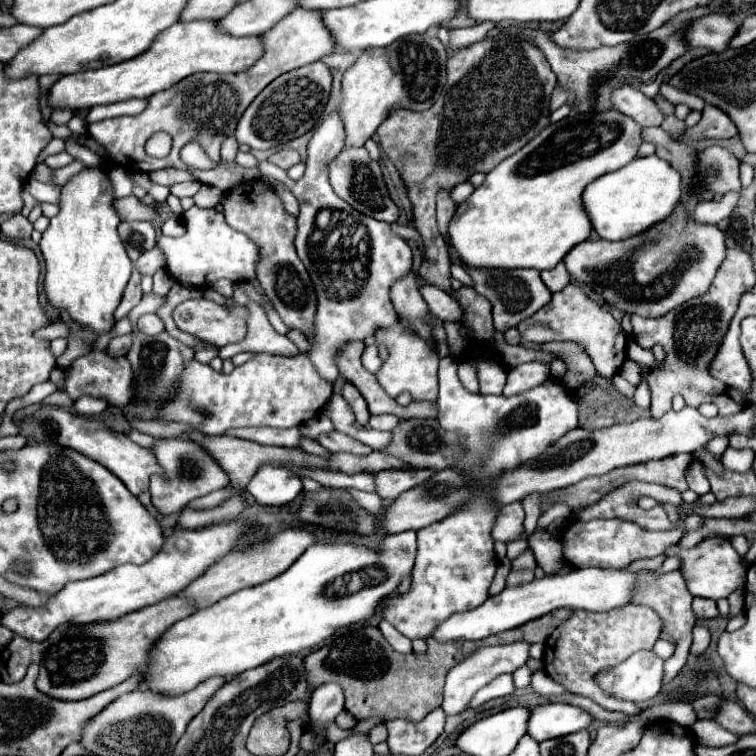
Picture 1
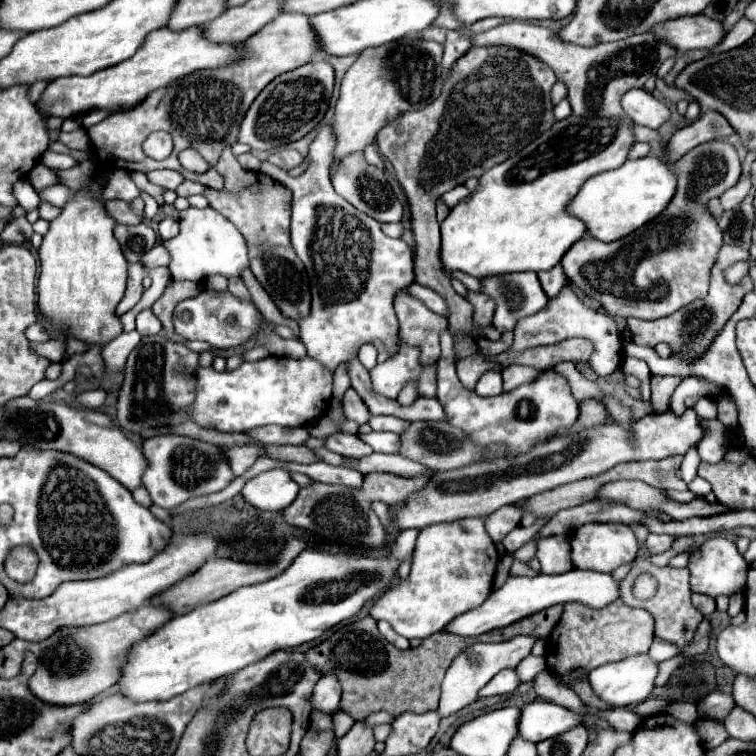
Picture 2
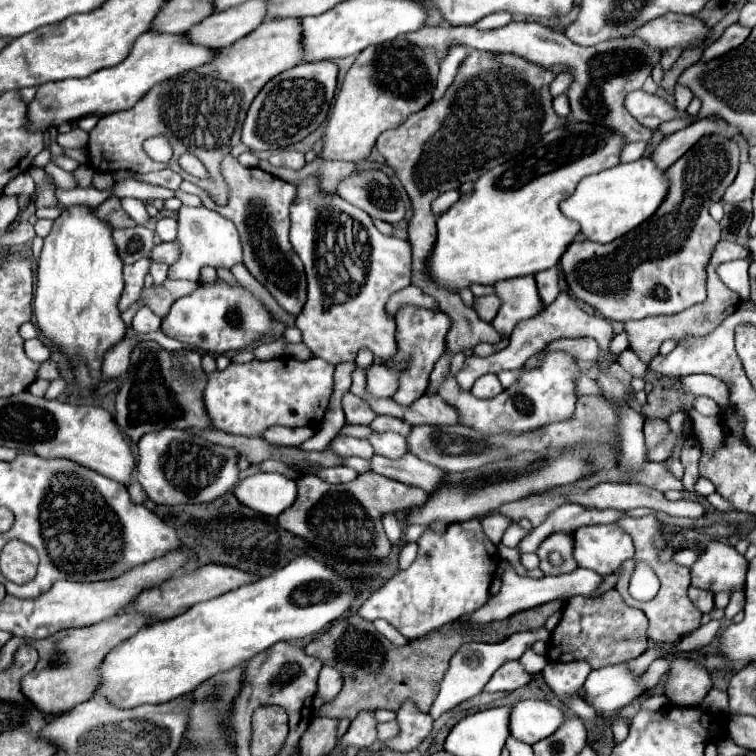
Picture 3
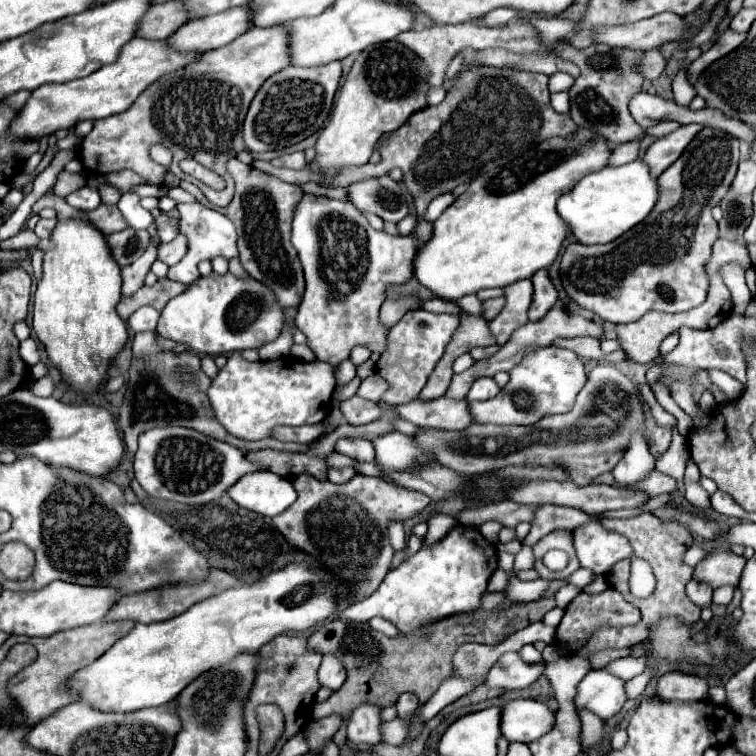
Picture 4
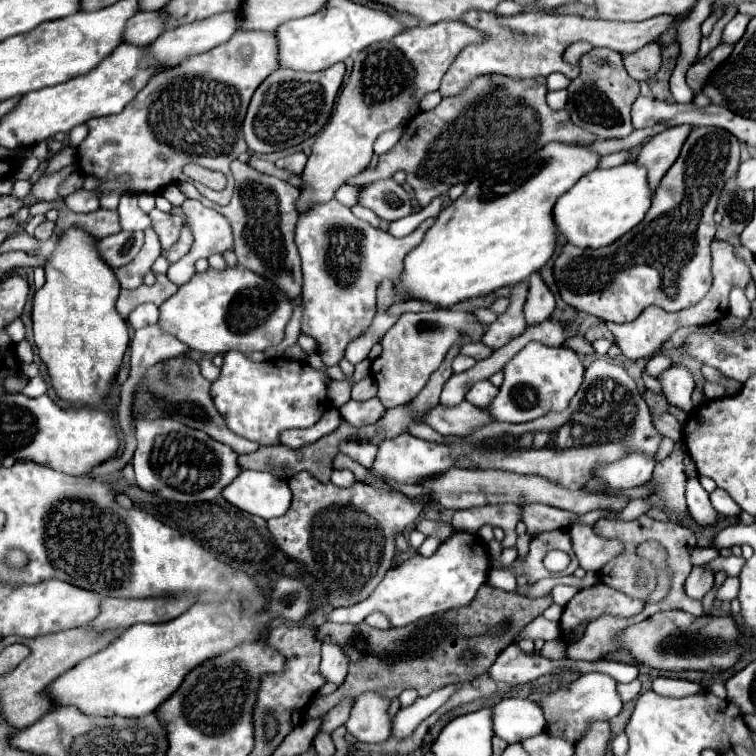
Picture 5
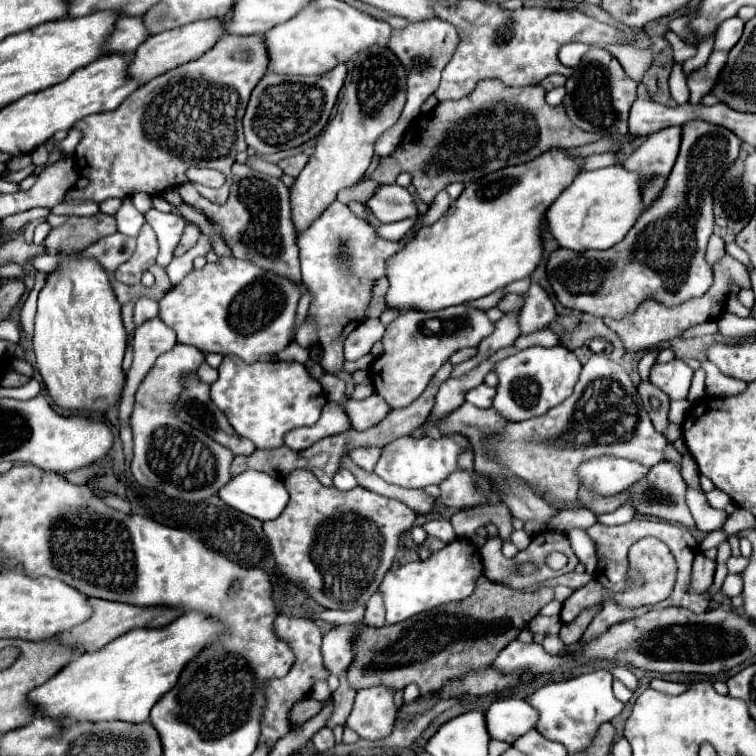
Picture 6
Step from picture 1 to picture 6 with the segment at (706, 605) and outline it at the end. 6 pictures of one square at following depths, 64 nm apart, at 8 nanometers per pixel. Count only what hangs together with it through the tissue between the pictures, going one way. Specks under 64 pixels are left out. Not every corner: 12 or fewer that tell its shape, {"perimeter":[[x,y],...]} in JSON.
{"perimeter":[[696,554],[688,592],[704,594],[716,562]]}

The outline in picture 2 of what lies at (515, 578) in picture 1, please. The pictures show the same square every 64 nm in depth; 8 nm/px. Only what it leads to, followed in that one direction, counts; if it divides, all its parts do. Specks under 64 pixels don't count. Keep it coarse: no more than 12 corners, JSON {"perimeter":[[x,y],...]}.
{"perimeter":[[514,559],[510,571],[514,576],[535,577],[536,571]]}

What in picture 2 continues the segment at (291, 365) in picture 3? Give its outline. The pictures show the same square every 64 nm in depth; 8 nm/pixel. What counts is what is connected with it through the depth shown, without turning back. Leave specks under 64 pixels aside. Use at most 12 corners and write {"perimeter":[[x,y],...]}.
{"perimeter":[[312,358],[196,368],[190,420],[306,426],[332,398]]}

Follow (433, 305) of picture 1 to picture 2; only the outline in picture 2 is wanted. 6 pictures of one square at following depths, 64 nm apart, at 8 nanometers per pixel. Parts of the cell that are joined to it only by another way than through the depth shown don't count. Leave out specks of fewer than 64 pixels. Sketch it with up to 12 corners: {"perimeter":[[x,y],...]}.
{"perimeter":[[408,286],[432,312],[448,318],[448,304],[432,288]]}

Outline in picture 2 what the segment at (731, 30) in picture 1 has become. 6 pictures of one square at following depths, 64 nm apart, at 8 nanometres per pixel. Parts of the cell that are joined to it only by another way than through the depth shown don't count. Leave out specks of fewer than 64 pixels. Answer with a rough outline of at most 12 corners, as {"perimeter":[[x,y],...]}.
{"perimeter":[[704,14],[658,24],[660,40],[680,52],[712,50],[726,34]]}

